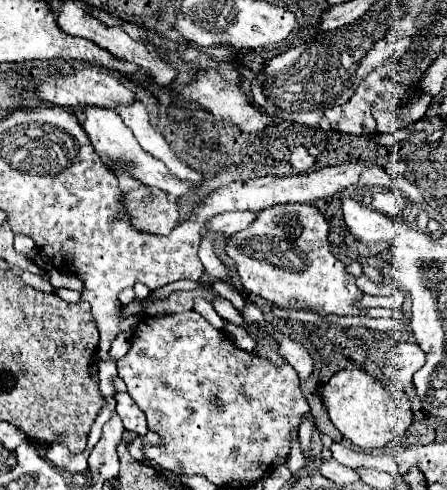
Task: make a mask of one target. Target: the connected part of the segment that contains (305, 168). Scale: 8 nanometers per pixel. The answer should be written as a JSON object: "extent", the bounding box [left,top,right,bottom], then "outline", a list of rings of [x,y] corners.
{"extent":[290,146,316,174],"outline":[[[296,146],[296,148],[292,150],[292,154],[290,154],[290,160],[292,160],[292,166],[294,166],[298,172],[302,172],[302,174],[314,170],[314,166],[316,166],[316,158],[310,156],[304,146]]]}

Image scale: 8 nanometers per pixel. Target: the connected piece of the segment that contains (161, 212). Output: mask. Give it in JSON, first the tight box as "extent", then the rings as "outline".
{"extent":[124,186,180,236],"outline":[[[140,186],[128,192],[124,206],[132,216],[134,228],[144,232],[166,236],[180,222],[180,204],[160,188]]]}

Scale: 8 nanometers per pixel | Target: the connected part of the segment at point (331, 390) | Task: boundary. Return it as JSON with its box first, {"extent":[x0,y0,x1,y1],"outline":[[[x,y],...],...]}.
{"extent":[322,368,414,448],"outline":[[[344,368],[336,372],[324,386],[322,386],[322,400],[328,408],[328,416],[332,424],[358,448],[380,448],[406,434],[410,424],[414,422],[414,414],[410,408],[408,396],[396,394],[392,396],[382,382],[370,376],[362,368]]]}

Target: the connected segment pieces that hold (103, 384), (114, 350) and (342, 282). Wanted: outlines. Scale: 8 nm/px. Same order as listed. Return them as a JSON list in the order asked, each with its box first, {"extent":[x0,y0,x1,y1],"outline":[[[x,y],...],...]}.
[{"extent":[98,360,118,390],"outline":[[[108,360],[108,362],[98,362],[98,372],[100,372],[100,388],[102,390],[114,390],[114,378],[118,376],[116,370],[116,362]]]},{"extent":[110,332,132,360],"outline":[[[120,332],[114,342],[112,342],[112,348],[110,348],[110,356],[114,360],[120,360],[128,350],[130,350],[130,338],[132,338],[132,332]]]},{"extent":[226,204,366,316],"outline":[[[282,204],[258,212],[254,224],[232,234],[226,246],[236,262],[244,290],[262,296],[282,310],[310,310],[318,316],[366,316],[358,306],[364,292],[346,272],[328,242],[328,222],[310,204]]]}]

